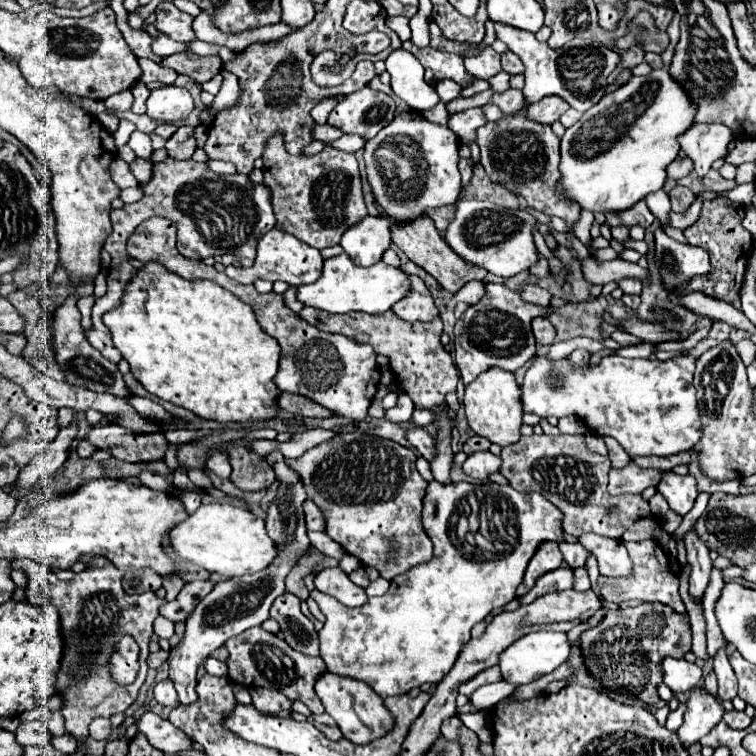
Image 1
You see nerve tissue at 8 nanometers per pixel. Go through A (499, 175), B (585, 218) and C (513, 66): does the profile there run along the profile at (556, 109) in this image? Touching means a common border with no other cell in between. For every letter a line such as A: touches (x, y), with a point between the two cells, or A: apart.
A: touches (535, 121)
B: apart
C: apart

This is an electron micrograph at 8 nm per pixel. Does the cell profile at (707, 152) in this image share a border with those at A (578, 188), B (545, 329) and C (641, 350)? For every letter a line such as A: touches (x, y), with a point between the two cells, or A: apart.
A: touches (680, 135)
B: apart
C: apart

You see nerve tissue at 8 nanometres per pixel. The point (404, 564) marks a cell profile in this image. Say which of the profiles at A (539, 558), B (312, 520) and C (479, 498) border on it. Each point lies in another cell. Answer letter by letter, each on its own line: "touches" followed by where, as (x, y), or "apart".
A: apart
B: touches (321, 511)
C: touches (425, 533)

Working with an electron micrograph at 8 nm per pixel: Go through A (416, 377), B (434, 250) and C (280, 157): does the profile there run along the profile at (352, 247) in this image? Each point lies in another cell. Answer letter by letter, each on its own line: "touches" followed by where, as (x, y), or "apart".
A: apart
B: touches (391, 234)
C: touches (350, 227)

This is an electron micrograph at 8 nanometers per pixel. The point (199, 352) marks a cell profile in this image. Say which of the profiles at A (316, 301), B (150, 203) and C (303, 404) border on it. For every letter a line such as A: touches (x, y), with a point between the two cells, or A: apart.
A: apart
B: touches (113, 310)
C: touches (277, 401)

